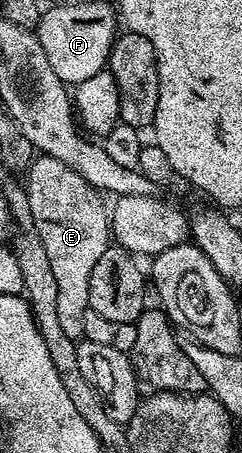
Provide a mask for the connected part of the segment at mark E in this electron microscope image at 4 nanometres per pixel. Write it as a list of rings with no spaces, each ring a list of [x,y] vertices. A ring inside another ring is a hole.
[[[39,155],[28,169],[30,181],[25,181],[31,200],[39,238],[47,251],[57,287],[57,313],[64,334],[78,338],[84,330],[84,314],[90,308],[88,302],[88,278],[92,278],[92,266],[96,266],[100,254],[111,247],[112,235],[107,205],[102,205],[103,193],[93,188],[72,166],[51,156]]]

